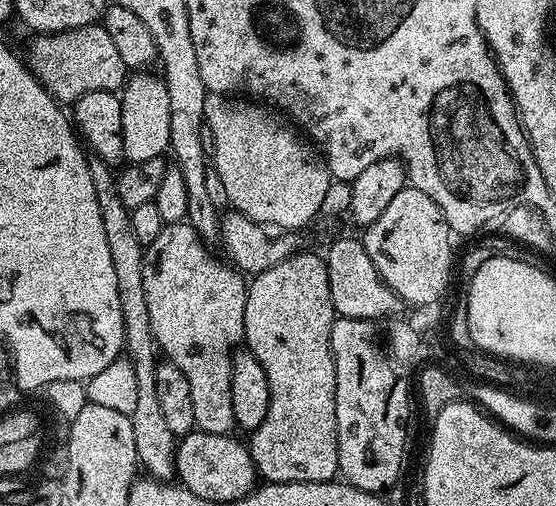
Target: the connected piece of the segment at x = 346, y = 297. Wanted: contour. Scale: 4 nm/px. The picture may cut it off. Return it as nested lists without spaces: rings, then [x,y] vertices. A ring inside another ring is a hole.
[[[340,236],[326,251],[328,277],[330,278],[330,298],[332,311],[337,317],[345,316],[355,320],[382,320],[393,315],[396,307],[401,307],[399,296],[380,277],[370,254],[366,254],[363,239]]]

